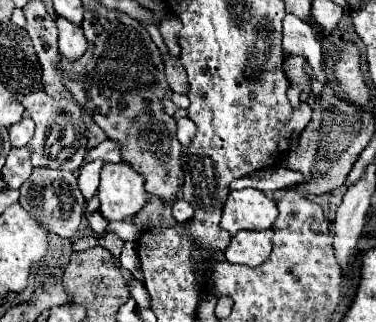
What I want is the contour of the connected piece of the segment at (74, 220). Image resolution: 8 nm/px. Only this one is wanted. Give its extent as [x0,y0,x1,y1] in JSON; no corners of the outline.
[19,167,85,237]

